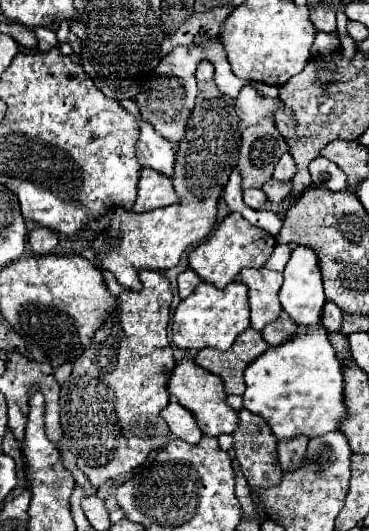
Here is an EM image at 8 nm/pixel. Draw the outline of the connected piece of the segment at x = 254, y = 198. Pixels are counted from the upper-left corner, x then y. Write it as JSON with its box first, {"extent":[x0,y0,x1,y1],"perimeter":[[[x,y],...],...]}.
{"extent":[243,190,267,210],"perimeter":[[[243,190],[243,200],[247,206],[255,208],[255,210],[261,210],[267,202],[267,196],[263,190]]]}

